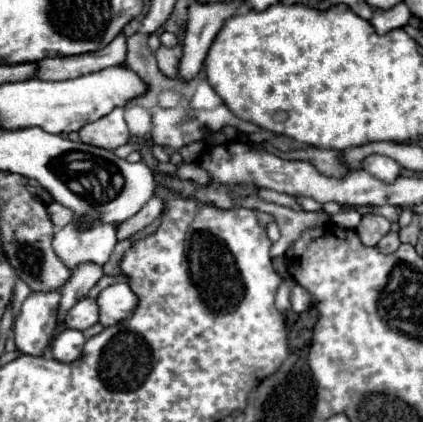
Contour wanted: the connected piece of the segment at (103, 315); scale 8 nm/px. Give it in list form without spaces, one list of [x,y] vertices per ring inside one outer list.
[[[118,283],[106,287],[98,295],[98,305],[100,305],[100,323],[104,327],[110,327],[134,315],[134,307],[138,307],[138,297],[134,295],[134,291],[130,291],[128,283]]]

